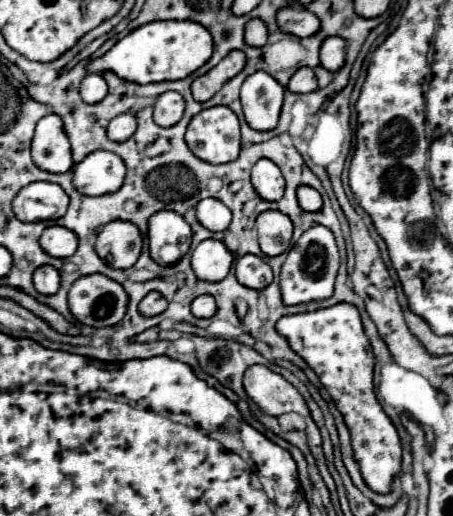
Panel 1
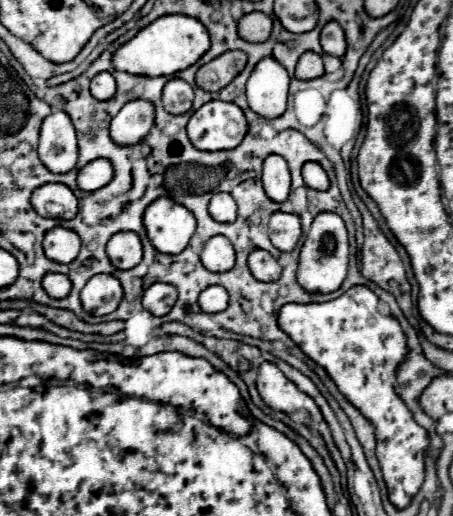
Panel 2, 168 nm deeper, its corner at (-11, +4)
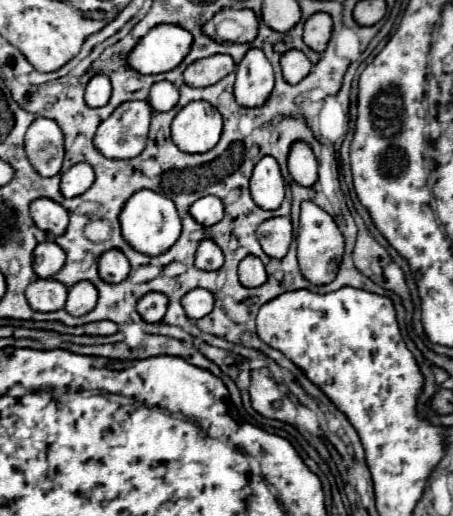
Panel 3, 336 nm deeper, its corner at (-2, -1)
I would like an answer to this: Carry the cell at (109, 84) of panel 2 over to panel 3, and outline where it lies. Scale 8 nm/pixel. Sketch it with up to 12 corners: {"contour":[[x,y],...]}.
{"contour":[[95,75],[85,89],[89,107],[103,107],[111,97],[107,75]]}

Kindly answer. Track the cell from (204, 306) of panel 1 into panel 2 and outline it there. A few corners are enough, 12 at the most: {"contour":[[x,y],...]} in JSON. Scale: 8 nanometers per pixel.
{"contour":[[222,286],[202,290],[198,304],[202,312],[222,312],[228,292]]}

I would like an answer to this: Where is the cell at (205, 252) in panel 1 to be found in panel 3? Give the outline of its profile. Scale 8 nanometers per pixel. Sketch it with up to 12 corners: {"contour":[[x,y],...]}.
{"contour":[[205,239],[195,253],[195,267],[217,271],[223,251],[215,241]]}

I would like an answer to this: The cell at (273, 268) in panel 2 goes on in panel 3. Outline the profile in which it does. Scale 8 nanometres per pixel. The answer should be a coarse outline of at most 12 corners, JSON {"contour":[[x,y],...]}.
{"contour":[[247,255],[239,263],[239,281],[259,287],[267,281],[259,257]]}

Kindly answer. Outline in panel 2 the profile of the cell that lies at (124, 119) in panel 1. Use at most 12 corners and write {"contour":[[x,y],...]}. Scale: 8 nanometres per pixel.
{"contour":[[132,100],[110,122],[118,146],[142,142],[154,124],[154,104]]}

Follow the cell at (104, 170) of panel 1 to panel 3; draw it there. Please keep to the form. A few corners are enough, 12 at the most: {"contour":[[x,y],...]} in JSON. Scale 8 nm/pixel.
{"contour":[[77,163],[61,175],[61,193],[77,197],[95,181],[91,165]]}

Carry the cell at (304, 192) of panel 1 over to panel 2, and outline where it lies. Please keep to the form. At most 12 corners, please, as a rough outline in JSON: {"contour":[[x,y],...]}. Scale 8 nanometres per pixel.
{"contour":[[306,162],[302,176],[314,190],[328,188],[328,176],[318,162]]}

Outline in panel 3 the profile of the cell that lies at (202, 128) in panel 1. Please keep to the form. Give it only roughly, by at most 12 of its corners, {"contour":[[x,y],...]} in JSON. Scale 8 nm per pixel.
{"contour":[[207,101],[185,105],[171,125],[185,153],[213,149],[221,113]]}

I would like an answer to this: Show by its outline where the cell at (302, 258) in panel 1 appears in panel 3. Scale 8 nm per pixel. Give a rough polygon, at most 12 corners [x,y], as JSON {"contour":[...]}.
{"contour":[[303,201],[297,261],[311,285],[331,283],[345,241],[333,217]]}

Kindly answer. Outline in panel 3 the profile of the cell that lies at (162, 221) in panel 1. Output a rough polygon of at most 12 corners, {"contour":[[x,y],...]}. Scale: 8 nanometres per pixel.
{"contour":[[137,191],[119,221],[125,241],[157,257],[181,235],[175,203]]}

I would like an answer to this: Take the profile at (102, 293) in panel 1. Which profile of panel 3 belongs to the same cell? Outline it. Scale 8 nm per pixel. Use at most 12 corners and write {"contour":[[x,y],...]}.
{"contour":[[91,281],[69,289],[65,311],[75,317],[95,309],[99,291]]}

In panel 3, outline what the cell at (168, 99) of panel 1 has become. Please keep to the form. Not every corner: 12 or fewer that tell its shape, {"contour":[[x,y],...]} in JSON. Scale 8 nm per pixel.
{"contour":[[171,81],[151,87],[149,105],[171,111],[179,103],[179,89]]}

